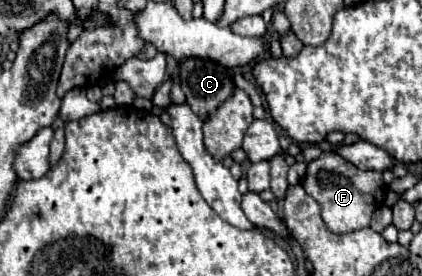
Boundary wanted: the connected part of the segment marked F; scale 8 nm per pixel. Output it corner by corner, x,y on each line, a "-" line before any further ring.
322,153
318,159
308,163
302,187
322,209
322,219
332,233
348,233
370,225
370,217
384,205
386,185
380,171
362,171
350,165
336,153

